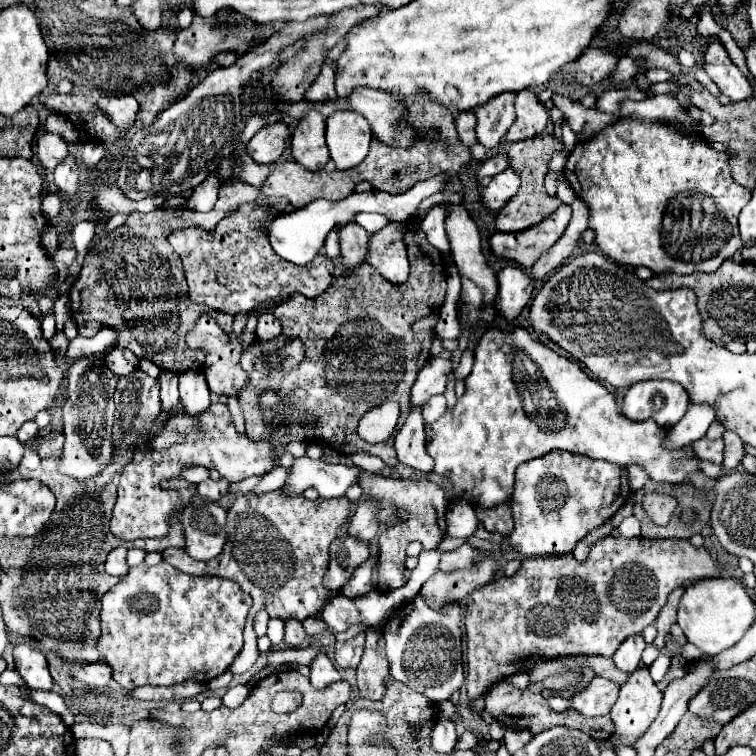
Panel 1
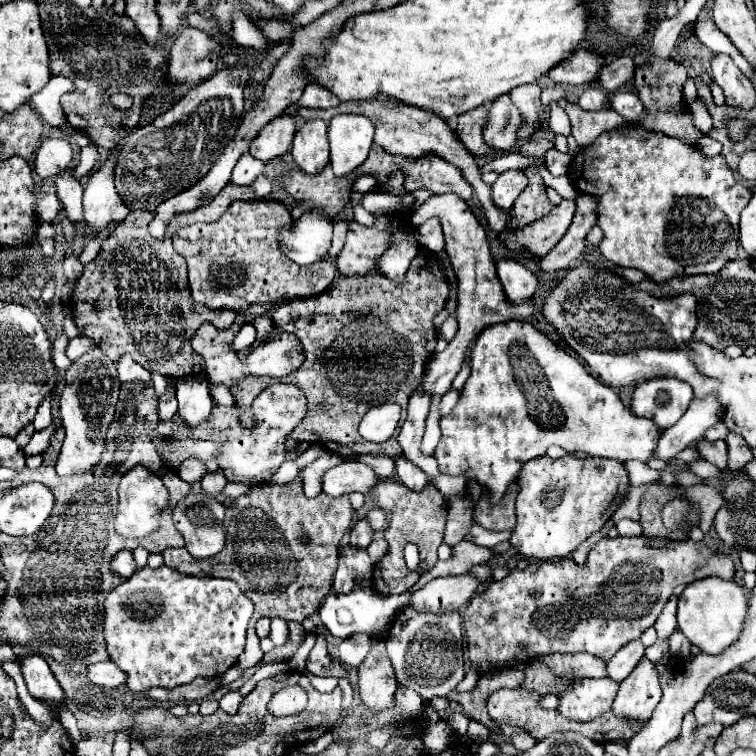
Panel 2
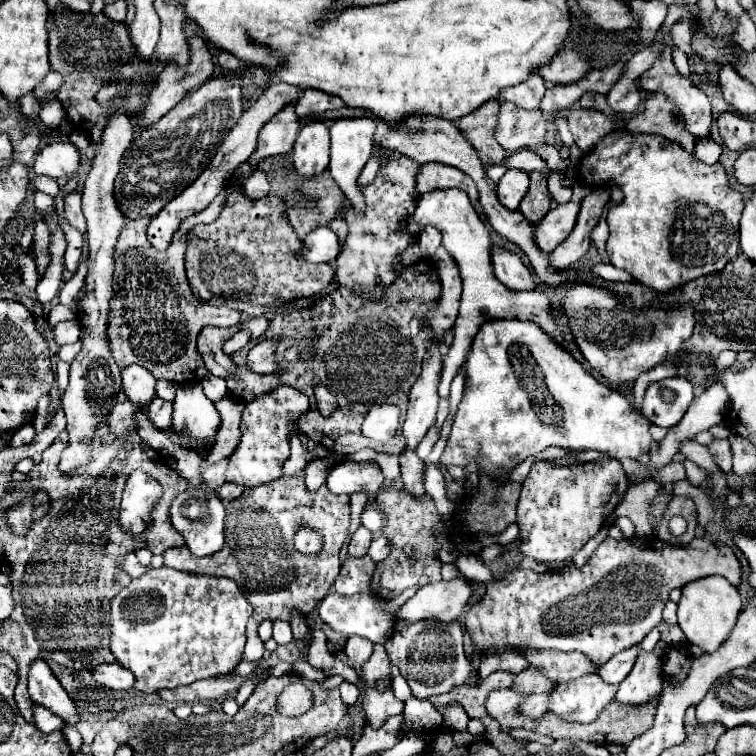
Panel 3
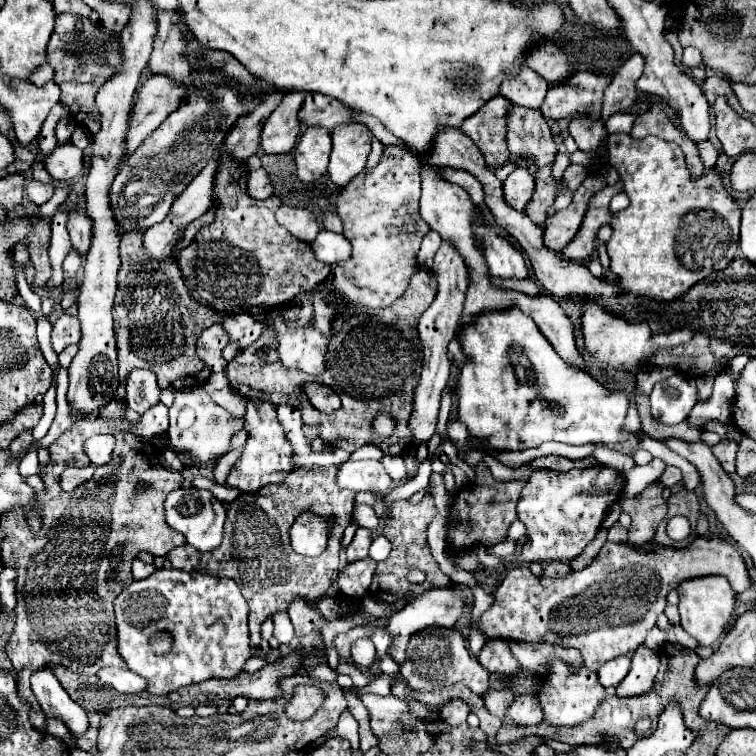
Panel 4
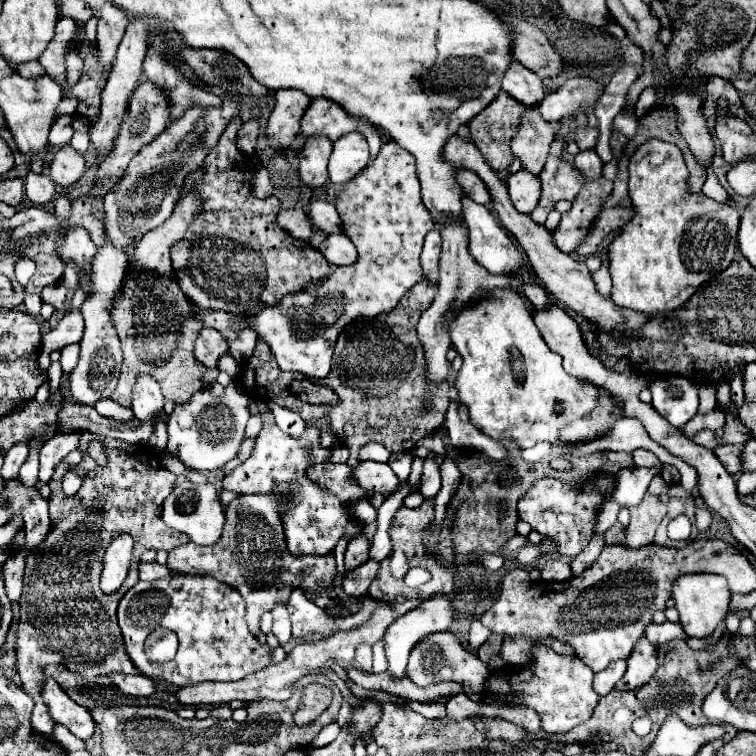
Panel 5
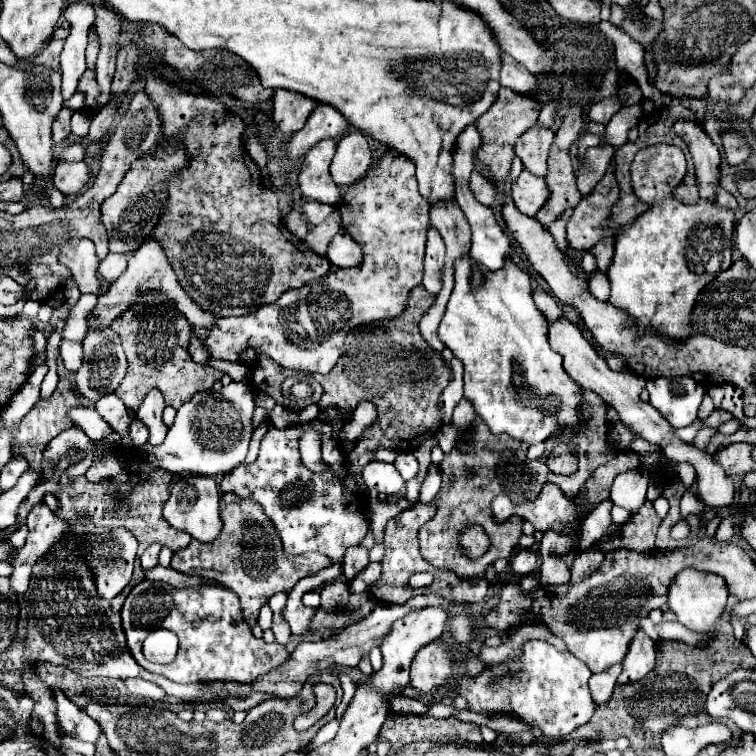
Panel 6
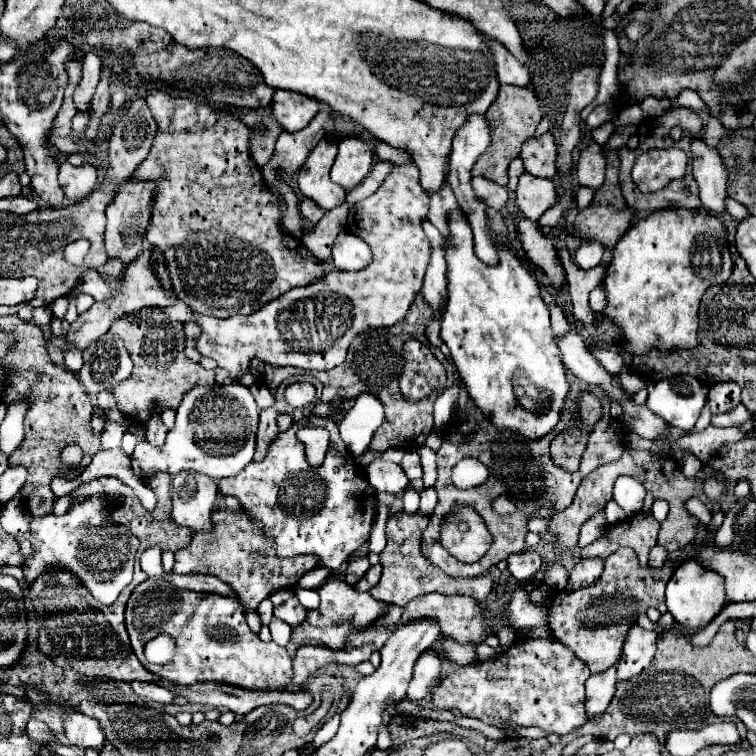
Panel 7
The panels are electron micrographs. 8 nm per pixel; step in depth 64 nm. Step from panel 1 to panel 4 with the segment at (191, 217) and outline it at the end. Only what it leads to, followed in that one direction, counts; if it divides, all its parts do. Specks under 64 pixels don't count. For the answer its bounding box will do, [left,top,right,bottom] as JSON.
[114,208,228,396]

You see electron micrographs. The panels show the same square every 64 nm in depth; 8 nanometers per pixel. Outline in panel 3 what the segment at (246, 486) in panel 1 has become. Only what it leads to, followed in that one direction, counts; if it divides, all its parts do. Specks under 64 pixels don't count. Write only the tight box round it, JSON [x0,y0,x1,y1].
[215,482,244,502]

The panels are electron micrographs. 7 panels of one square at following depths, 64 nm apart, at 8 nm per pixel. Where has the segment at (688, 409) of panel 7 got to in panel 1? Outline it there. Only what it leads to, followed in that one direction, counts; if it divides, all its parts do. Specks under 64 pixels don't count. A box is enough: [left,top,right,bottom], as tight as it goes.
[622,382,688,428]

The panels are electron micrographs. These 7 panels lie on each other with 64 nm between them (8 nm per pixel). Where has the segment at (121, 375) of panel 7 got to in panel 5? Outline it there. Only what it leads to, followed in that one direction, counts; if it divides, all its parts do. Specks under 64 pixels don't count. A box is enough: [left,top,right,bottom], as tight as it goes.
[70,238,128,406]

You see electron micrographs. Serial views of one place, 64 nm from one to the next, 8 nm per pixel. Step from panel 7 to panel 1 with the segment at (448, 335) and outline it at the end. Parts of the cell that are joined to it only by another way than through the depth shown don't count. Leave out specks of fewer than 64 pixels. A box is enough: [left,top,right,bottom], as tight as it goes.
[424,328,700,508]

